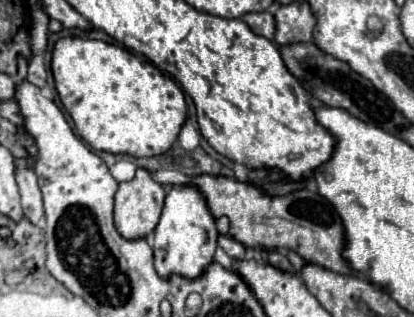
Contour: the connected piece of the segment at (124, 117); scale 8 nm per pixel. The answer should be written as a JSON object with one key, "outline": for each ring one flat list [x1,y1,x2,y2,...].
{"outline":[[62,37,54,43,50,67,62,105,92,149,152,157,176,141,186,119,184,93,148,59,100,39]]}

